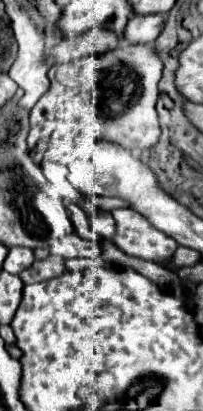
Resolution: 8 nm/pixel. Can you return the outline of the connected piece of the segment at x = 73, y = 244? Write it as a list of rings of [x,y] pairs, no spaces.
[[[70,233],[70,235],[62,237],[60,241],[56,241],[54,245],[50,245],[50,253],[62,255],[64,259],[72,259],[72,257],[100,259],[100,255],[102,255],[100,243],[94,243],[94,241],[88,241],[84,237],[78,237],[76,233]]]

